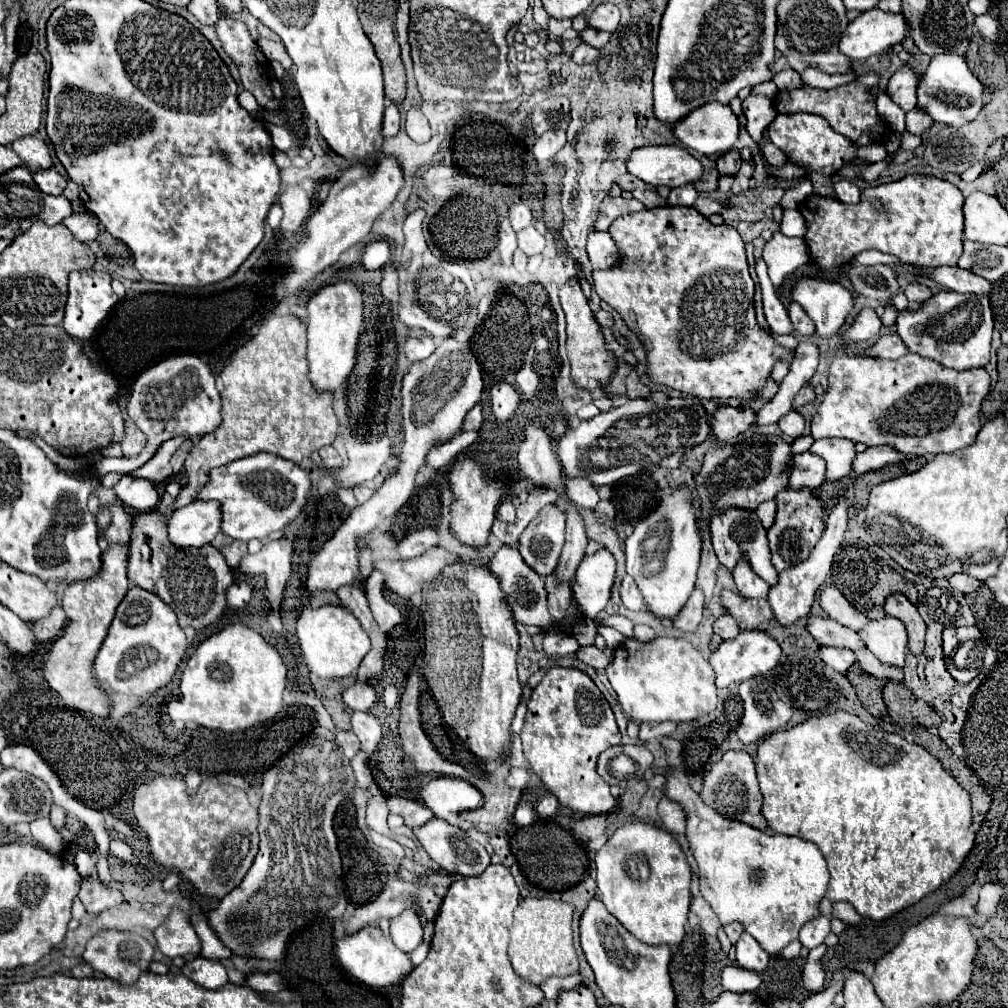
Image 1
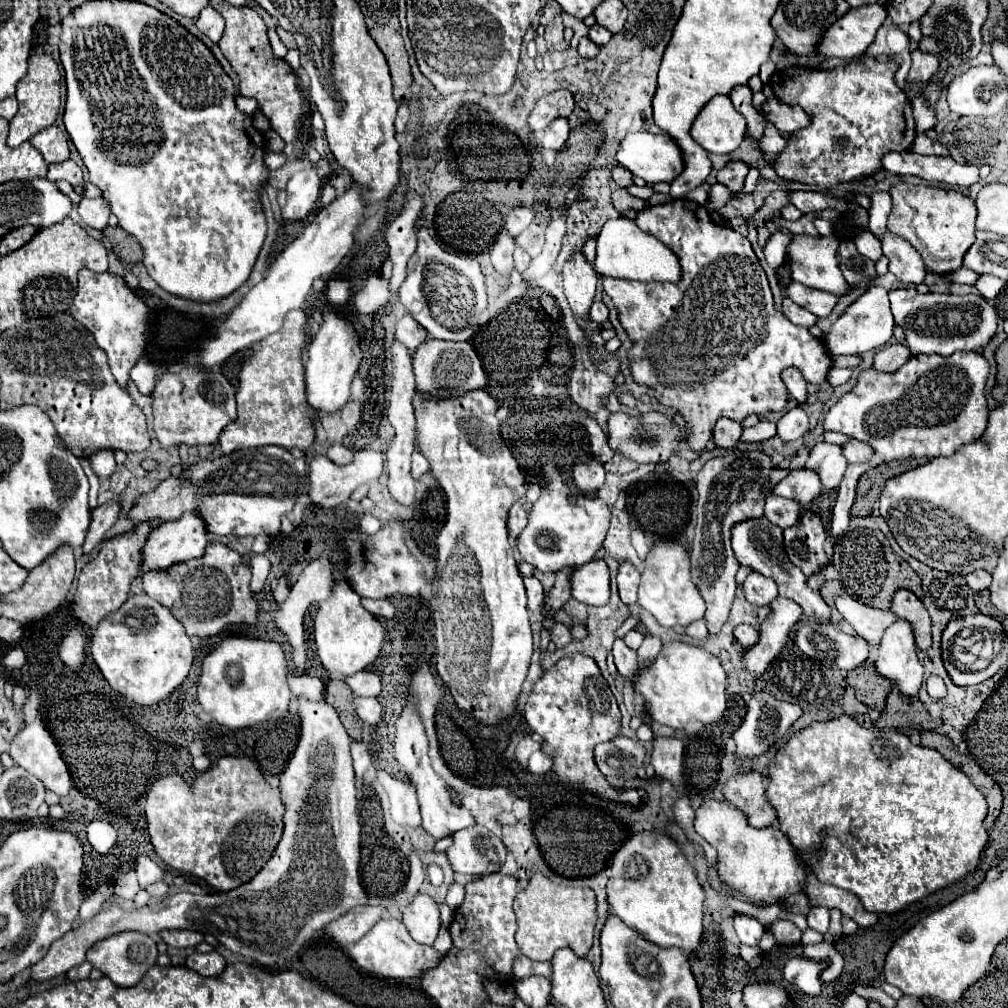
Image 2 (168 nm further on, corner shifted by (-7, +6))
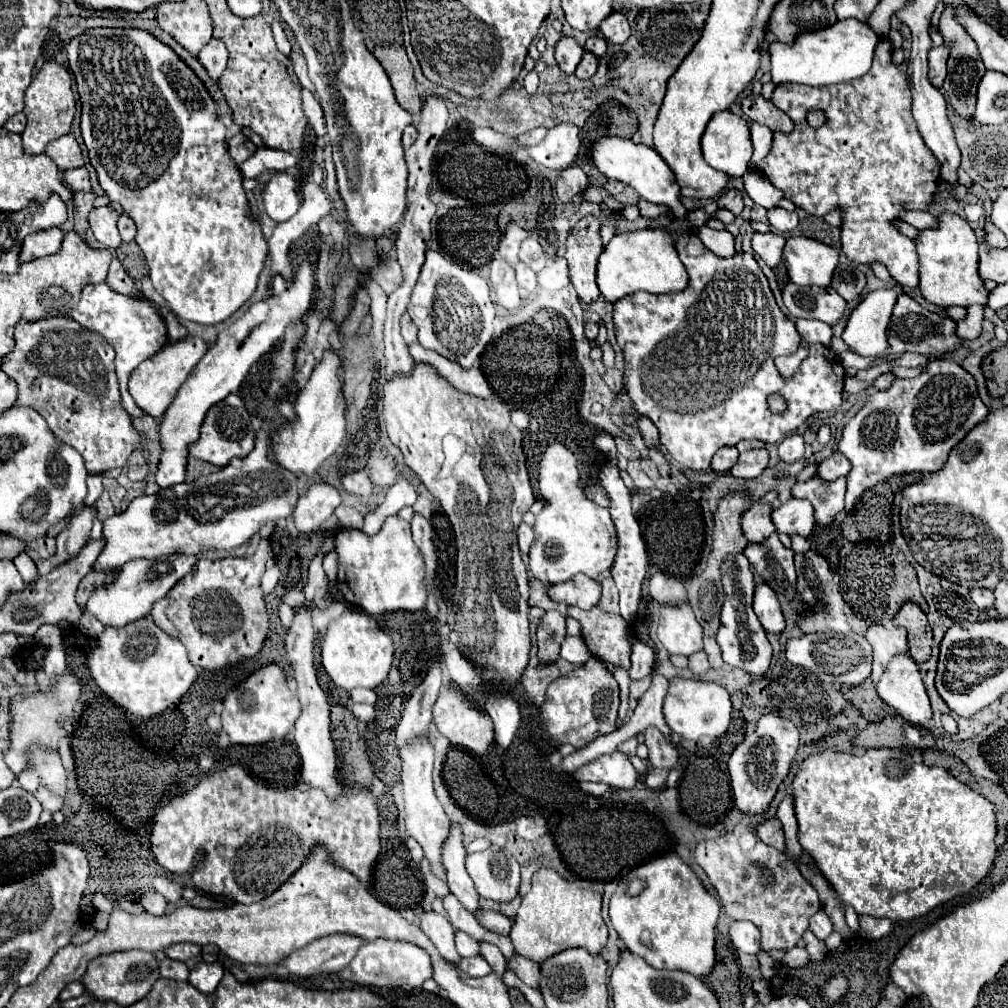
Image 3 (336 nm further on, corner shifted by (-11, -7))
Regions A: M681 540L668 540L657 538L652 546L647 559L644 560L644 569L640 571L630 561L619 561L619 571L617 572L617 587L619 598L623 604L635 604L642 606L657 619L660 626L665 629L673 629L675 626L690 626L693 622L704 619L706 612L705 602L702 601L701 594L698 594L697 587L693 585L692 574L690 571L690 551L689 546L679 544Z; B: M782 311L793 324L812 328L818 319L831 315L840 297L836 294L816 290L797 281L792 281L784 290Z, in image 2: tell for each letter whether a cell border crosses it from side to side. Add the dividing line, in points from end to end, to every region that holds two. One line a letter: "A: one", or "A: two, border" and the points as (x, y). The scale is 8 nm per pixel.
A: two, border (642, 571), (637, 588), (638, 601)
B: two, border (785, 296), (808, 309), (818, 318)

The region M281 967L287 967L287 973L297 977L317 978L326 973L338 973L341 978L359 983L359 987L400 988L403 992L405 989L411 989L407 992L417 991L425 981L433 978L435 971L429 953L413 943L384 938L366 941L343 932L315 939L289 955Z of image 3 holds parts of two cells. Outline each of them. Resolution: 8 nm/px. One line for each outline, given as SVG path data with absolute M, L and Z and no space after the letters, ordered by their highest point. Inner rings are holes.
M343 932L326 935L294 951L281 967L287 967L287 973L297 977L317 978L326 973L338 973L349 966L363 943L362 937Z
M378 938L373 941L366 941L361 945L353 961L349 963L338 975L359 987L366 988L400 988L403 992L405 989L411 989L407 992L415 992L427 981L433 978L433 962L429 953L413 943L400 941L396 939Z

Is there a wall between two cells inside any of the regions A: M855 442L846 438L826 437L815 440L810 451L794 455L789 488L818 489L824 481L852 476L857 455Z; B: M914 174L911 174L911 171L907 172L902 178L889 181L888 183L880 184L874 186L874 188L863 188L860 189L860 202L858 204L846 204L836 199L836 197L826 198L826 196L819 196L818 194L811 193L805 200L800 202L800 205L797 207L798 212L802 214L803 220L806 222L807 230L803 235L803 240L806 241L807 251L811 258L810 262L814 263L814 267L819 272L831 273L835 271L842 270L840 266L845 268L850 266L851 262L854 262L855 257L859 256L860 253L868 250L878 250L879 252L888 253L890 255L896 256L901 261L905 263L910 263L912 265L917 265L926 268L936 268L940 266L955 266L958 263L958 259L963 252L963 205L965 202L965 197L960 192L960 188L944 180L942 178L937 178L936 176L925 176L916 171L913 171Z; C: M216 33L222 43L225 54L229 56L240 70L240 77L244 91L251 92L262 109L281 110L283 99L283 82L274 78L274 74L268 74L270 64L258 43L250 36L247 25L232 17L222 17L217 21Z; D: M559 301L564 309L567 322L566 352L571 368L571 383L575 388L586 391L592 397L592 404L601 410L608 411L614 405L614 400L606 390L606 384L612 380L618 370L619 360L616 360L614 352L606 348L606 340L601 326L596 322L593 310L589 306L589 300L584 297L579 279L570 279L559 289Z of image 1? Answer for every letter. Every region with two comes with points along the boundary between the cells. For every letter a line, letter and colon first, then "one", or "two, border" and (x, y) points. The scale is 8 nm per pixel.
A: two, border (809, 451), (819, 455), (825, 461), (825, 480)
B: one
C: one
D: one

